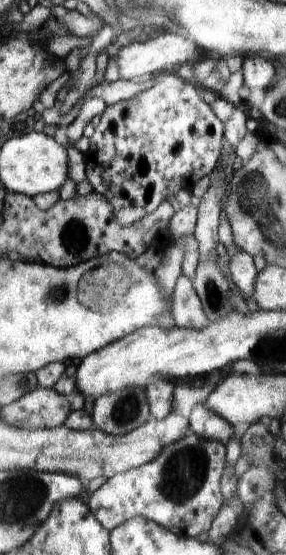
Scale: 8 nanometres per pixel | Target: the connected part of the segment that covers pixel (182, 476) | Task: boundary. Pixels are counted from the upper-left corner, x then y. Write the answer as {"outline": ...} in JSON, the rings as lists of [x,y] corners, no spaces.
{"outline":[[[190,432],[179,441],[167,446],[157,459],[147,463],[146,466],[108,478],[95,493],[88,496],[90,508],[94,516],[97,517],[97,521],[109,532],[122,526],[131,518],[145,517],[145,519],[173,532],[174,535],[186,536],[187,539],[195,538],[203,531],[209,532],[211,523],[223,505],[221,487],[219,487],[223,467],[225,467],[225,445],[219,441],[203,439],[203,437]]]}

